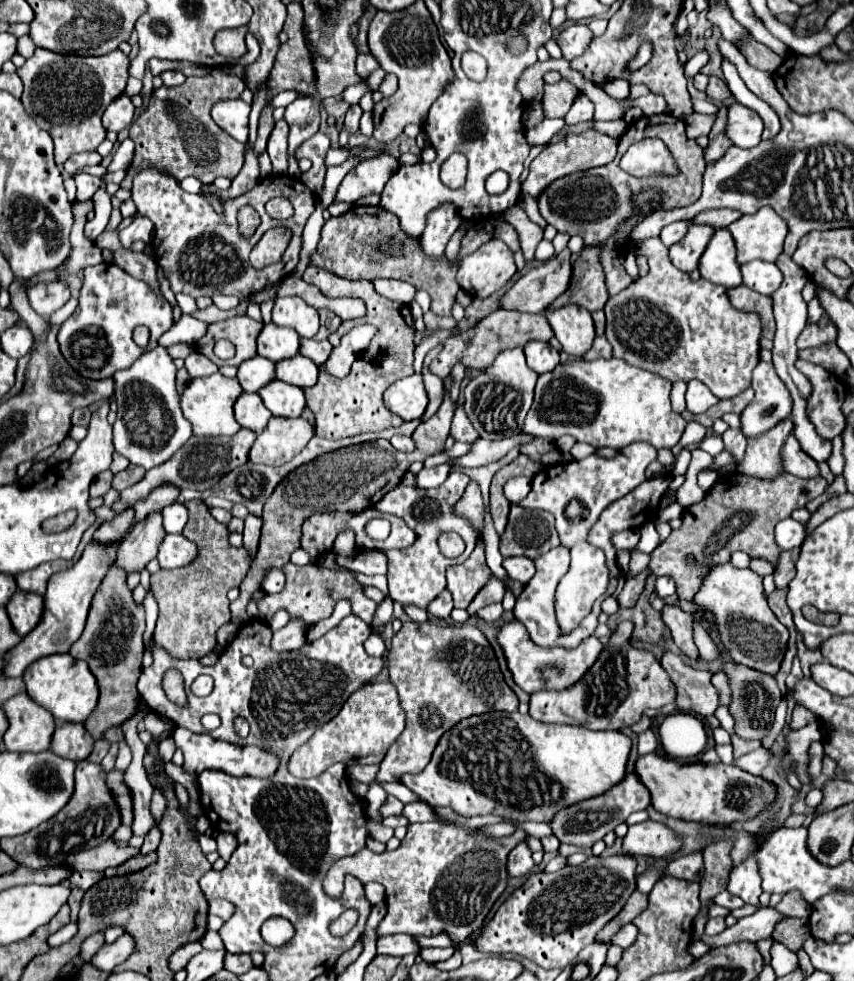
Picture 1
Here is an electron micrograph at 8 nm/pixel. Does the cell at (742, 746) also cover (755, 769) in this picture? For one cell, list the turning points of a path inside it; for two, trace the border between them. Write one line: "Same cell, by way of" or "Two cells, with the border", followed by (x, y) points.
Two cells, with the border (734, 758), (742, 757), (743, 755), (749, 754), (750, 752), (756, 751), (759, 747), (762, 746)

